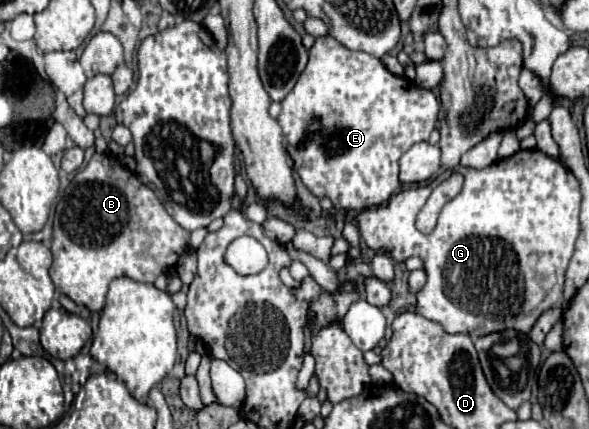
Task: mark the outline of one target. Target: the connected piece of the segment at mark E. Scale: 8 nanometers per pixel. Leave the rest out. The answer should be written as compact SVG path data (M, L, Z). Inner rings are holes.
M330 35L318 37L310 49L310 59L294 89L282 101L278 123L282 127L282 143L290 153L304 185L318 197L330 197L332 205L342 211L362 211L378 207L390 199L400 187L398 159L408 147L428 141L438 121L440 103L428 89L420 89L404 77L392 75L380 59L350 51Z

